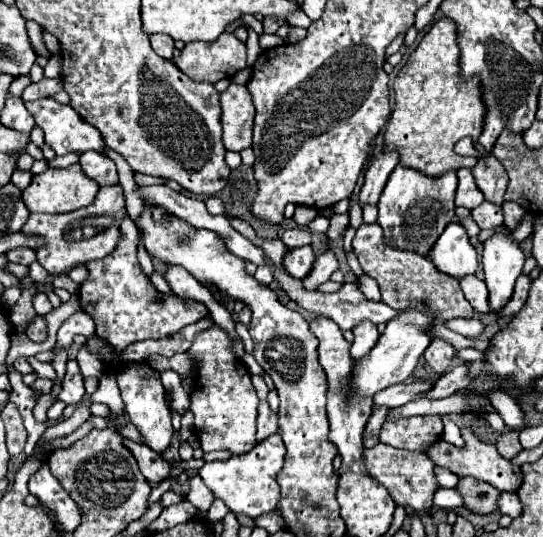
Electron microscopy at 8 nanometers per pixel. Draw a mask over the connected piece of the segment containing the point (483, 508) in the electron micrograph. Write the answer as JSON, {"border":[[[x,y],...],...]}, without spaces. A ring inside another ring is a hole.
{"border":[[[463,477],[459,481],[457,489],[461,491],[461,495],[465,499],[465,507],[479,515],[489,515],[499,509],[497,501],[499,501],[501,493],[499,493],[499,489],[491,487],[489,483],[483,483],[473,477]]]}

